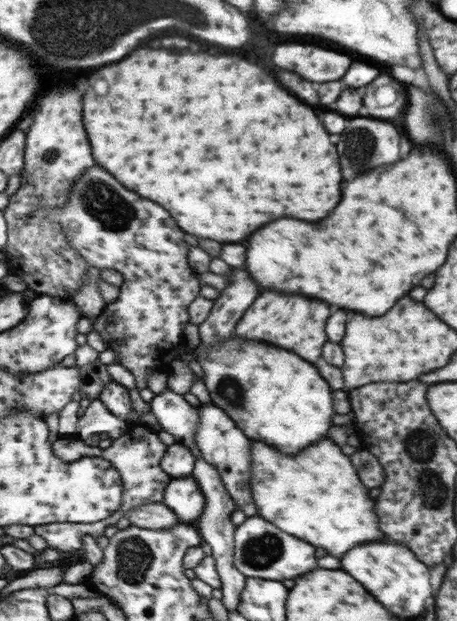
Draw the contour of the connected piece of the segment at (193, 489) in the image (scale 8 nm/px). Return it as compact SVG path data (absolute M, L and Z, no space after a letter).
M193 476L175 478L166 488L164 504L180 517L182 523L197 526L199 516L206 509L206 496Z

